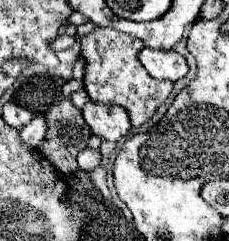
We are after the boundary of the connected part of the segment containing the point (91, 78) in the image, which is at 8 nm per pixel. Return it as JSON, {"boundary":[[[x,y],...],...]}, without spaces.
{"boundary":[[[98,27],[96,31],[82,37],[82,57],[86,59],[86,75],[84,75],[84,89],[90,95],[92,103],[98,105],[120,105],[128,111],[132,129],[142,127],[156,109],[168,99],[172,91],[172,81],[158,81],[152,79],[146,69],[142,67],[138,55],[144,49],[142,41],[130,37],[126,33],[118,33],[116,29]]]}

